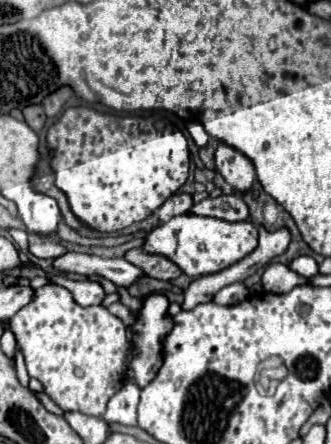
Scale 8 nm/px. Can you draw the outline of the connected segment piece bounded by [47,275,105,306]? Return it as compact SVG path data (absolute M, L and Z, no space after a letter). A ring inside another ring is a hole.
M48 275L47 279L56 285L67 288L75 302L81 304L81 306L93 306L93 304L101 304L103 298L105 298L105 290L99 282L93 282L93 280L67 280L64 276Z

